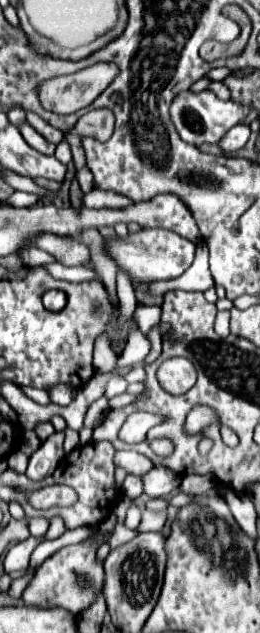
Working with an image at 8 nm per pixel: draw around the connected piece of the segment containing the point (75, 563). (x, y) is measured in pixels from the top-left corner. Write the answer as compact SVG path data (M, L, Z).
M78 543L60 549L52 557L48 557L38 569L34 579L30 581L26 593L22 593L24 605L32 607L64 607L74 615L80 615L92 601L94 595L104 585L104 569L96 561L96 549L88 543Z

